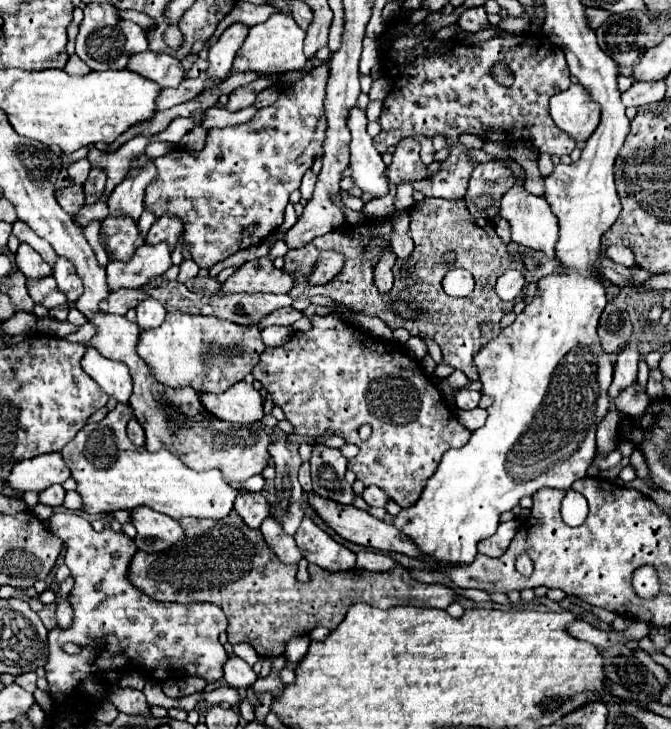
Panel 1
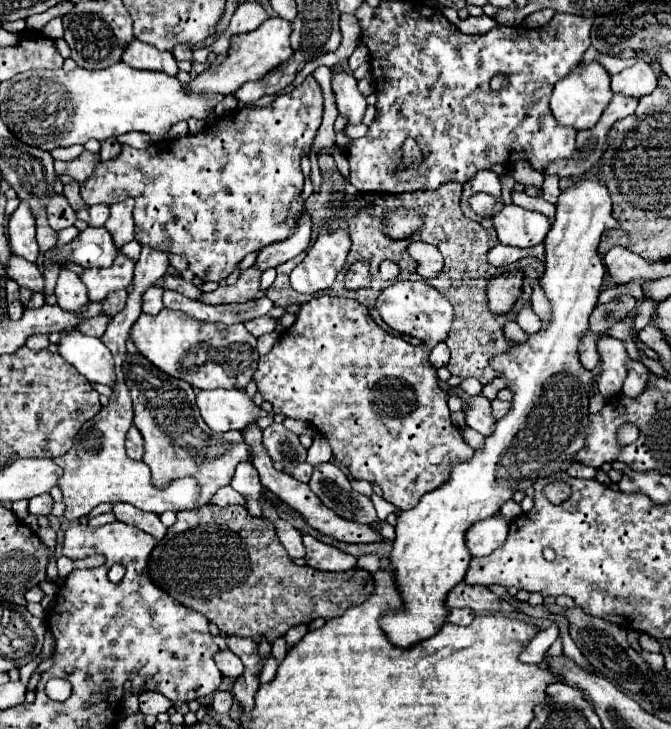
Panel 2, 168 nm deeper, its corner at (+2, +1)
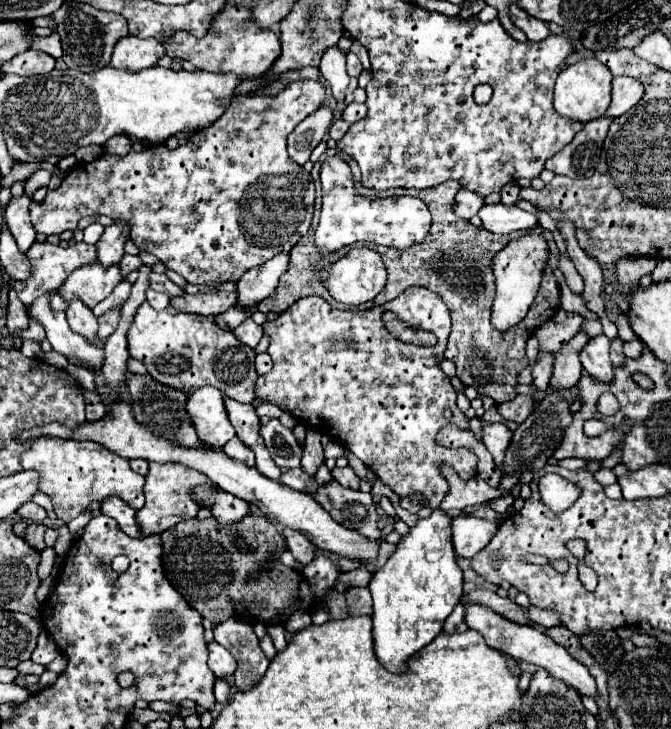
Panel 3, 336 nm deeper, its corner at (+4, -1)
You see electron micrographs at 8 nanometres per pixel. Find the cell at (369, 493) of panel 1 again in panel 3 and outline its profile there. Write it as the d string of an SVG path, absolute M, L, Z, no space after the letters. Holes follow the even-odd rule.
M347 465L345 469L333 469L331 471L331 475L333 475L333 479L337 479L343 487L349 487L349 489L359 489L359 477L355 475L355 471Z

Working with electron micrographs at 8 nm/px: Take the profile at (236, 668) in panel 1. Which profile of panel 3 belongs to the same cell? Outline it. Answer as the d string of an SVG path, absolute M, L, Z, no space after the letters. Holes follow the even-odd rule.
M211 641L209 643L209 667L215 673L215 677L229 679L237 669L237 661L225 647L221 647L217 641Z

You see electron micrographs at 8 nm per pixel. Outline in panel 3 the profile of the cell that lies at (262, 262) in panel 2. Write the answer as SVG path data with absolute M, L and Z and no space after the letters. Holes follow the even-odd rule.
M277 253L273 259L245 271L245 275L237 281L237 293L239 293L237 305L245 307L269 297L275 291L279 277L285 273L287 265L289 265L289 253Z

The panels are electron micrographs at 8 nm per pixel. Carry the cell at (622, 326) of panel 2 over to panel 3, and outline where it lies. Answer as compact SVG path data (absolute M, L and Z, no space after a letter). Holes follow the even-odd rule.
M585 320L580 331L585 331L589 338L603 333L603 327L599 320Z

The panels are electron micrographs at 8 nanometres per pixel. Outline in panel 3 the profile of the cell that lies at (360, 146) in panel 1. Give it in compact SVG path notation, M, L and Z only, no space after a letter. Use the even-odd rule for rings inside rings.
M337 47L327 49L325 57L321 59L321 75L325 77L325 81L331 85L333 97L337 101L345 101L345 93L349 87L349 75L345 71L345 53L341 53Z

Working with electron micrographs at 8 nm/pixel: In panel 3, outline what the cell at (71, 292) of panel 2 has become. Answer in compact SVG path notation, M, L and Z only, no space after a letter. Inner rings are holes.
M73 297L67 301L65 315L75 333L83 335L87 341L95 341L97 317L93 315L93 311L87 305L83 305L83 301L79 297Z

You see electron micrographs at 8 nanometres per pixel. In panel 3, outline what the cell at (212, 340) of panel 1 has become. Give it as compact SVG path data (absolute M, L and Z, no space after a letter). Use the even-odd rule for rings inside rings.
M145 301L133 319L127 343L131 357L143 361L153 379L163 385L183 389L185 393L193 393L203 385L213 385L235 401L253 403L255 399L255 351L243 345L233 331L223 331L211 317L185 315L171 305L163 311L155 311Z

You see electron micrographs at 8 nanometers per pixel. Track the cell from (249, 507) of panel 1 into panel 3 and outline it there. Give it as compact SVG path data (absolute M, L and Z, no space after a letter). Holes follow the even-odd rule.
M233 437L231 441L227 441L227 443L223 445L223 453L225 453L227 457L235 459L235 461L241 461L241 463L245 463L245 465L249 465L249 467L255 467L255 455L253 455L253 451L247 449L237 437Z

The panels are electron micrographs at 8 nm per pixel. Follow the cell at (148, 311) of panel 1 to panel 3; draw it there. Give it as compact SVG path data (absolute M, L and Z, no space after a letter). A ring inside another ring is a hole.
M147 289L147 303L149 303L153 309L163 311L163 309L169 305L169 295L159 293L159 291L153 291L153 289Z

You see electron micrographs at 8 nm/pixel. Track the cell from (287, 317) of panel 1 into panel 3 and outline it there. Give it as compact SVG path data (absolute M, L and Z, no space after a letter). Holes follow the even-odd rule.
M247 319L247 321L243 321L237 329L233 329L233 333L235 333L245 345L249 345L251 349L255 349L257 343L261 341L261 337L263 337L263 327L257 325L253 319Z

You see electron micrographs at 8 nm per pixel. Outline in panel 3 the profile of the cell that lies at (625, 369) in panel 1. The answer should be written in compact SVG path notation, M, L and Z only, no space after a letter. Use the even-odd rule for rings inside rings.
M605 335L593 337L581 351L583 369L601 383L613 381L613 363L609 359L611 341Z

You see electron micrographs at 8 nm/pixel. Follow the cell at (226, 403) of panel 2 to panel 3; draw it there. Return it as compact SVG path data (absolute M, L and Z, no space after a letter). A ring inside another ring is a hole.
M201 387L189 395L187 413L201 441L211 447L223 447L235 437L235 429L225 413L223 393L217 387Z

